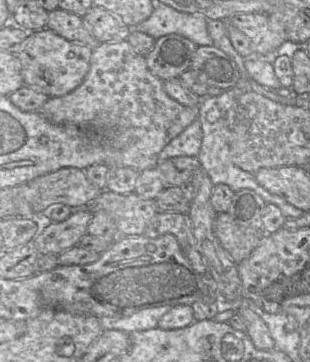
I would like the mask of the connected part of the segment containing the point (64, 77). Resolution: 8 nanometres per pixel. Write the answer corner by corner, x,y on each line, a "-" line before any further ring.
47,28
29,32
17,57
21,63
21,75
25,86
48,97
64,96
76,89
84,80
90,66
92,49
80,43
70,42

